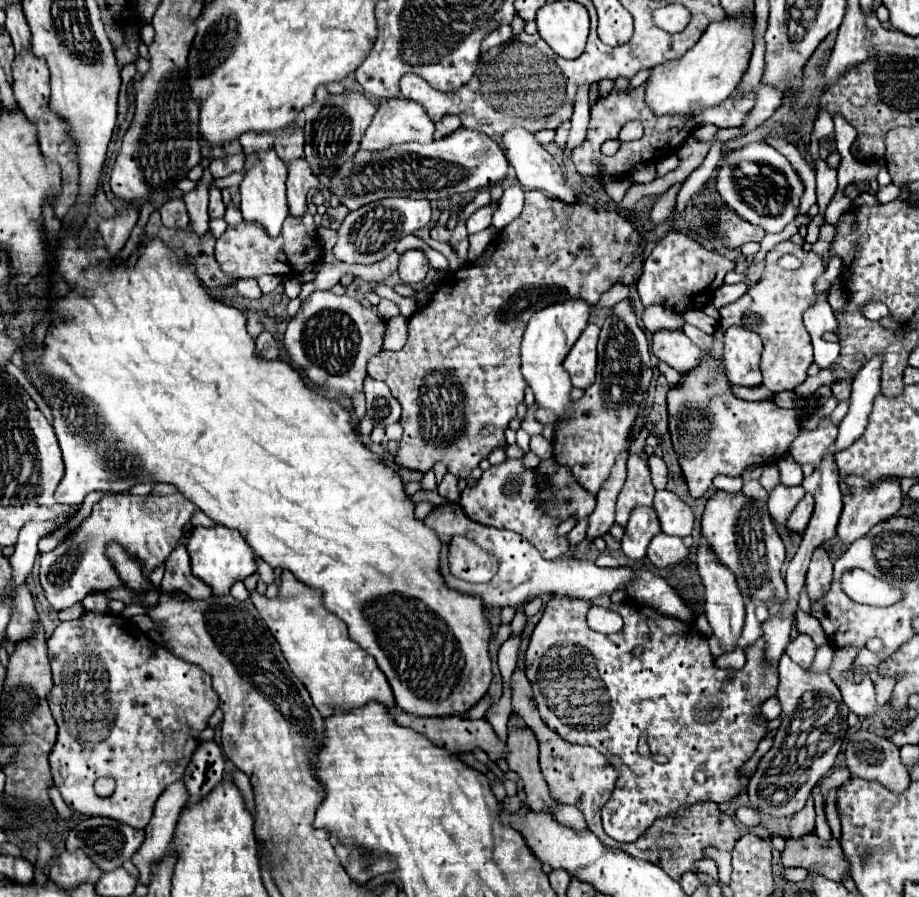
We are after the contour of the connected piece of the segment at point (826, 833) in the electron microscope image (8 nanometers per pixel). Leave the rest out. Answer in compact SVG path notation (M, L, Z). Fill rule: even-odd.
M819 785L814 787L812 794L815 796L814 797L815 811L816 811L815 834L822 840L829 841L830 839L832 839L832 833L827 823L824 807L822 805L822 795Z

